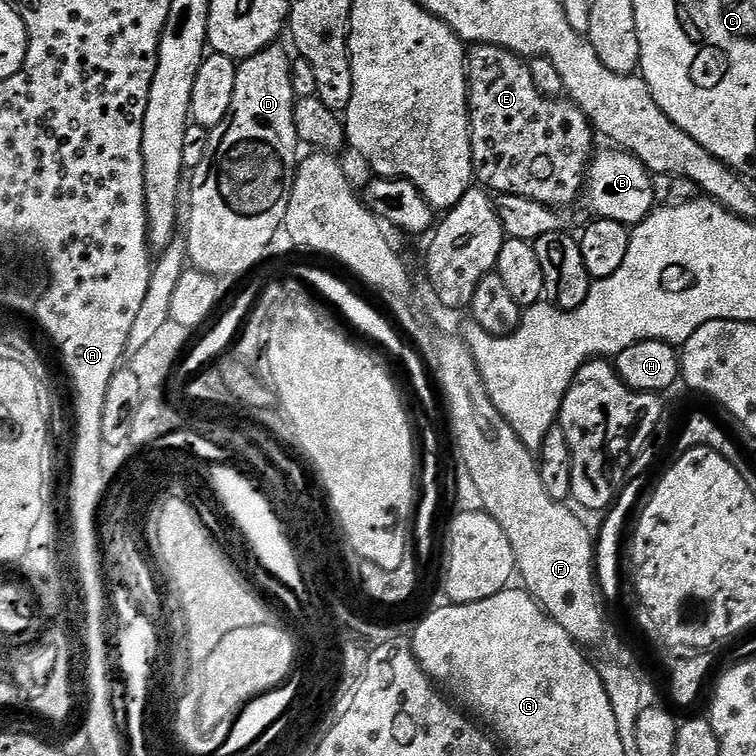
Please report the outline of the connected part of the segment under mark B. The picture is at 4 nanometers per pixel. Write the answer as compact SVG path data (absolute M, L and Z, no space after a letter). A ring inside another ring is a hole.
M623 150L604 152L591 161L586 173L586 196L597 217L613 220L625 226L641 224L657 207L656 192L652 189L653 173L637 156Z

